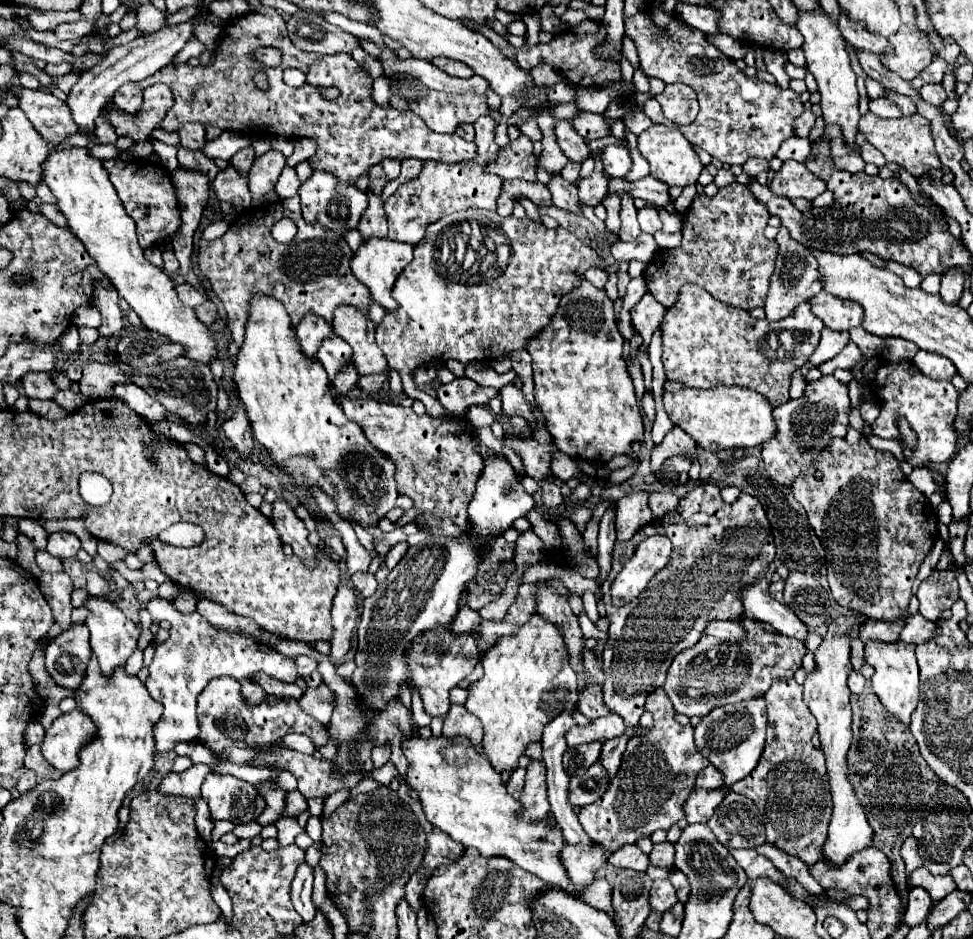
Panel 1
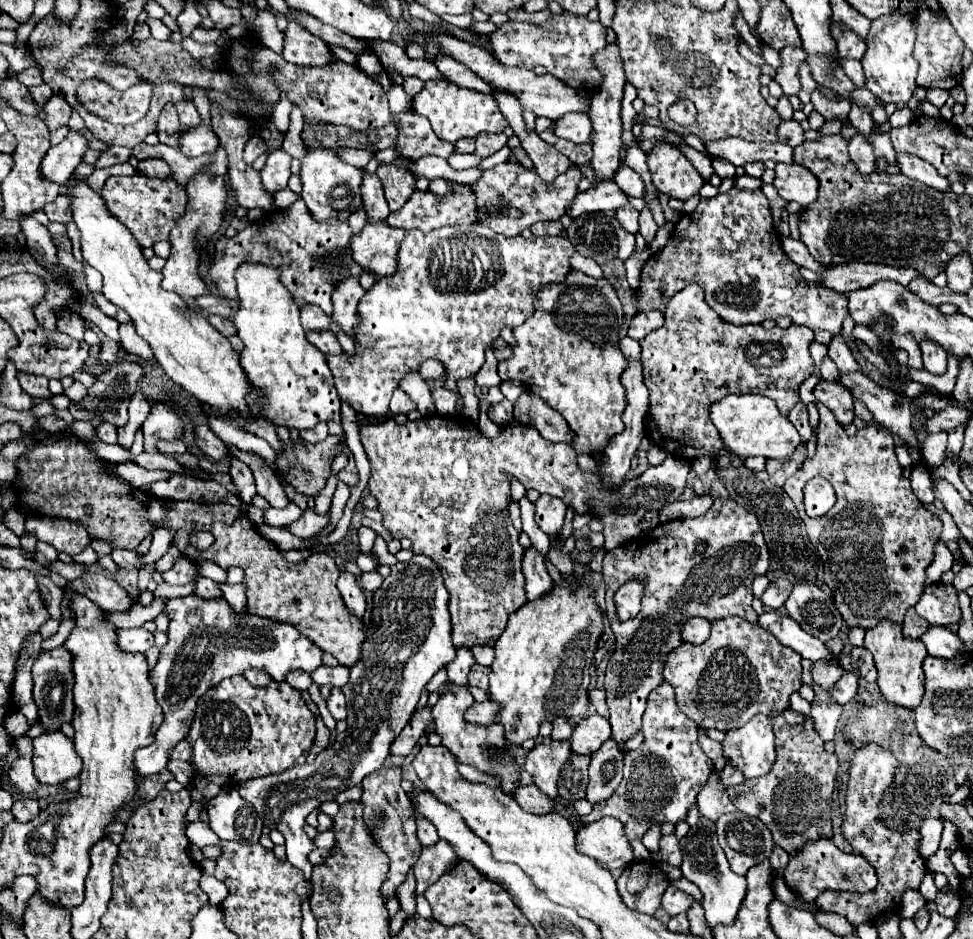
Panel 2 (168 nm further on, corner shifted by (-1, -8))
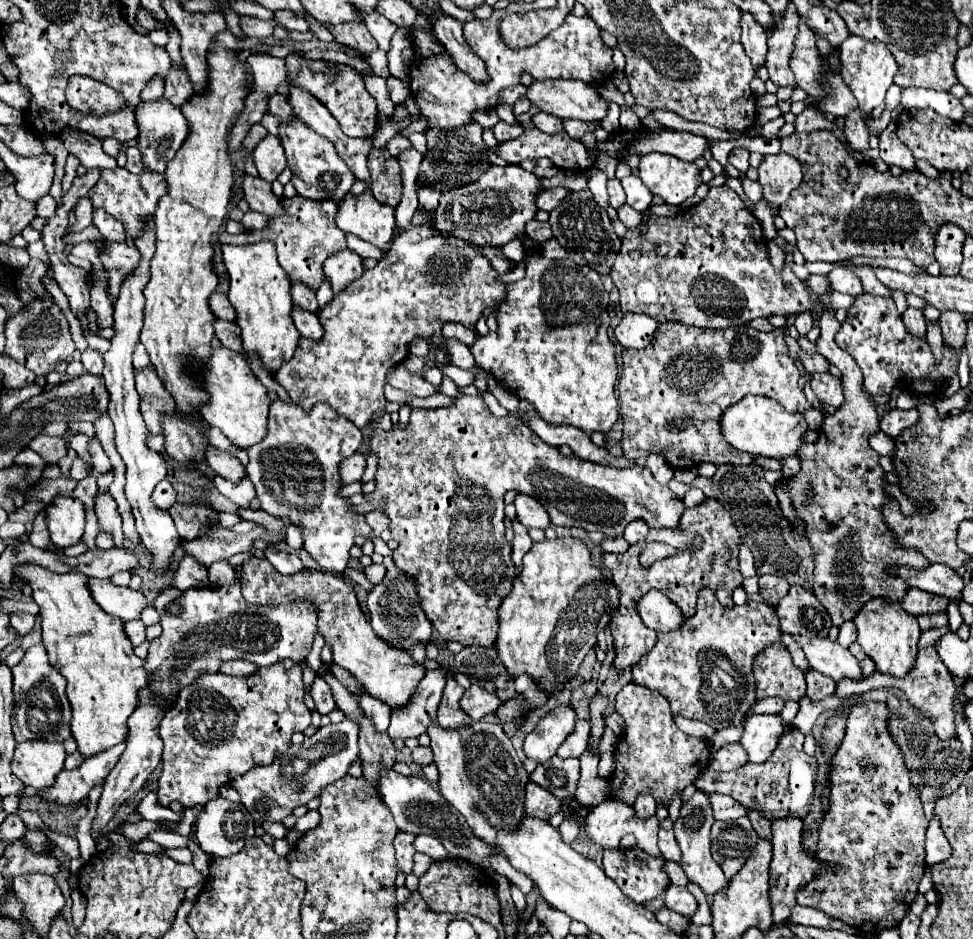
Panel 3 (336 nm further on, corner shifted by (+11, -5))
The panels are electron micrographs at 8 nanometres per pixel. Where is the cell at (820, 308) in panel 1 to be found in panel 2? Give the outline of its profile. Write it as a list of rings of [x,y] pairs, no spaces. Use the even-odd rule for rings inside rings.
[[[732,188],[726,194],[718,194],[714,198],[702,198],[692,214],[684,214],[672,232],[672,238],[658,254],[658,258],[648,260],[642,266],[640,274],[640,312],[644,310],[666,310],[668,300],[680,292],[688,284],[698,284],[704,288],[706,302],[732,324],[760,324],[766,318],[778,318],[780,314],[788,314],[794,324],[808,326],[810,330],[826,330],[830,334],[840,334],[842,322],[848,316],[848,300],[844,294],[824,290],[818,284],[804,282],[798,274],[796,264],[788,258],[788,254],[780,246],[780,236],[772,226],[772,210],[768,198],[762,190],[736,190]]]

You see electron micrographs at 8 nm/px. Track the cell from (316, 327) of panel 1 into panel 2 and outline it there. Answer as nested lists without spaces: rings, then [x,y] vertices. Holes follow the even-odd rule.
[[[304,306],[302,308],[302,328],[306,332],[310,332],[310,330],[330,330],[330,318],[324,316],[322,310],[316,310],[316,306]]]

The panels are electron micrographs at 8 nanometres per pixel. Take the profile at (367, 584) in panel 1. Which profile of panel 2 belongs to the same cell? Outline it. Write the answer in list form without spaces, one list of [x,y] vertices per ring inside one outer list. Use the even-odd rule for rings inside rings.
[[[376,570],[360,576],[360,584],[362,584],[362,588],[364,588],[364,590],[368,590],[368,592],[376,592],[376,590],[380,588],[382,580],[384,580],[384,578],[382,578]]]

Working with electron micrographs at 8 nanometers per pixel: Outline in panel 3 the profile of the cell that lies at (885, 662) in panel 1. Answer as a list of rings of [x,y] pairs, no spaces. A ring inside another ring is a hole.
[[[870,599],[854,617],[858,625],[858,643],[862,651],[876,663],[880,673],[890,673],[894,677],[906,677],[916,663],[920,627],[914,615],[906,613],[900,603],[888,603],[886,599]]]

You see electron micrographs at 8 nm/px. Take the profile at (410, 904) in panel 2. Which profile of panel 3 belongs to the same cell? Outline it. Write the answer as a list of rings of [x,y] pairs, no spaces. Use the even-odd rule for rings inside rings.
[[[398,831],[396,839],[394,839],[394,847],[396,847],[396,861],[398,861],[398,869],[400,871],[410,871],[412,869],[412,855],[416,853],[414,849],[414,833],[404,833]]]

